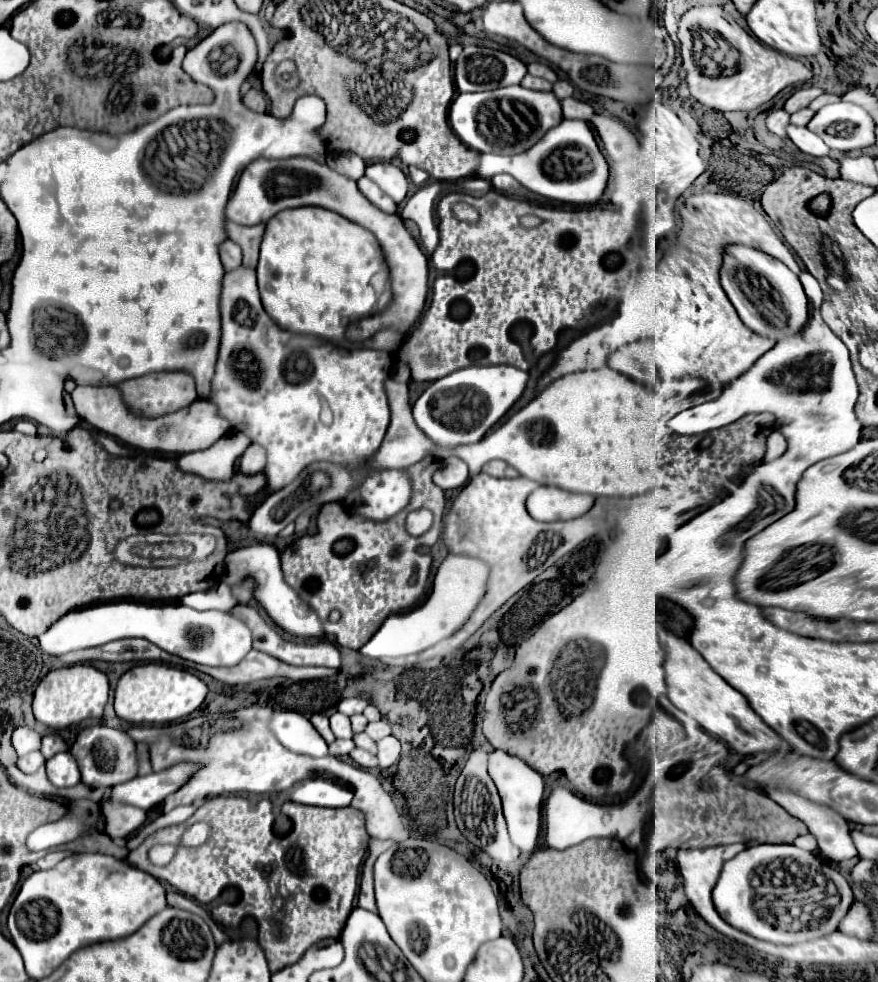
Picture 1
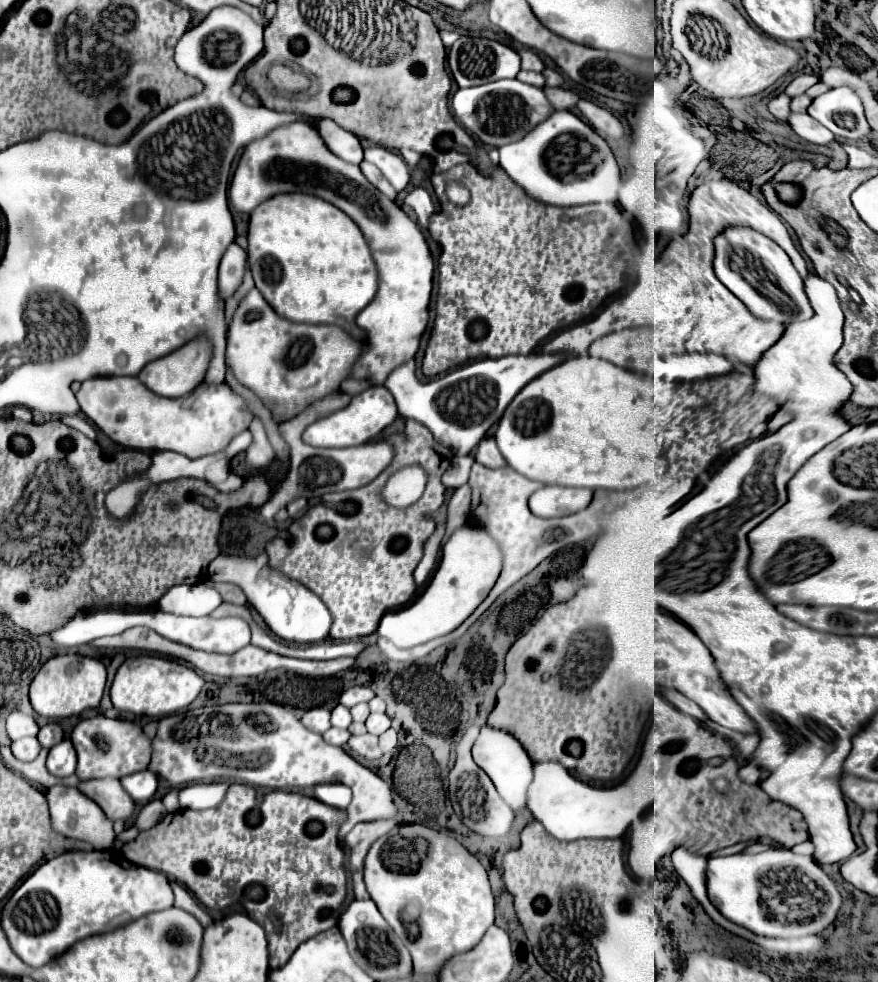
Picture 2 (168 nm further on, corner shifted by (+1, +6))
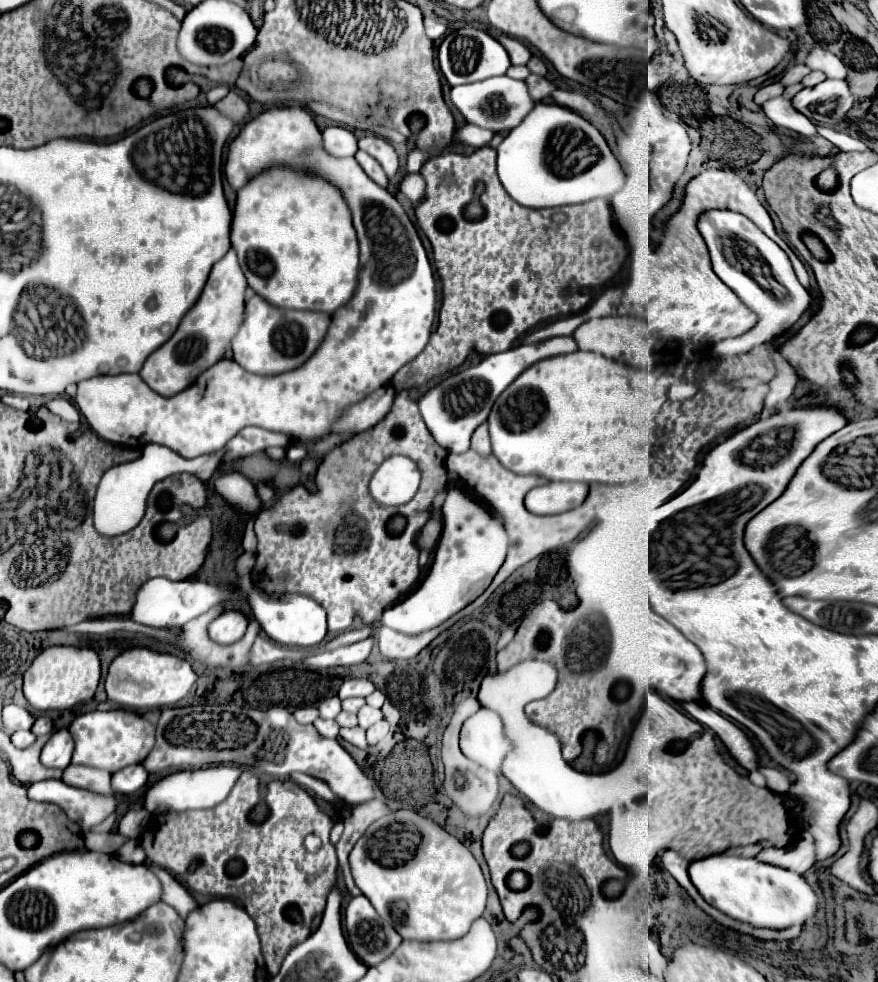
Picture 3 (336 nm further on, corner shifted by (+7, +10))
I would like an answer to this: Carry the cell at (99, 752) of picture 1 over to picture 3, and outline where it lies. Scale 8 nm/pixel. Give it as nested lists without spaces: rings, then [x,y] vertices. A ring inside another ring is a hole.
[[[124,709],[106,711],[106,713],[102,711],[84,713],[76,717],[68,729],[76,743],[72,763],[104,769],[110,773],[116,773],[118,769],[134,763],[142,763],[154,745],[154,725],[150,725],[138,713],[124,711]]]

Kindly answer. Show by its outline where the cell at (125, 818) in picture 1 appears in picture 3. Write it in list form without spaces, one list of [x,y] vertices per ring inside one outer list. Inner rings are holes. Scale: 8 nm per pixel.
[[[68,765],[64,769],[64,783],[78,789],[88,789],[98,795],[112,795],[110,785],[110,773],[92,769],[92,767],[80,767],[80,765]]]

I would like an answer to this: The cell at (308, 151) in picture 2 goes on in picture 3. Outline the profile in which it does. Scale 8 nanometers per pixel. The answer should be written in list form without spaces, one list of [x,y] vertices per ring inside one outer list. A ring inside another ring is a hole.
[[[272,107],[260,113],[250,123],[246,123],[240,135],[228,147],[228,159],[226,159],[224,173],[226,173],[226,181],[230,183],[230,187],[234,191],[240,191],[252,177],[272,167],[290,167],[302,173],[312,173],[340,189],[348,209],[352,211],[354,229],[360,241],[360,263],[362,263],[360,283],[358,283],[358,289],[352,301],[346,307],[340,307],[332,315],[332,325],[328,329],[324,343],[304,363],[304,367],[282,373],[282,375],[274,375],[274,377],[254,375],[242,369],[236,361],[222,359],[216,365],[212,365],[208,371],[204,371],[188,389],[172,397],[162,397],[154,393],[140,379],[140,375],[114,375],[114,377],[98,375],[98,377],[80,381],[74,401],[80,413],[90,423],[90,427],[102,439],[122,445],[122,437],[124,437],[124,445],[136,445],[136,447],[142,447],[146,443],[158,443],[158,445],[170,447],[182,457],[198,457],[198,455],[216,453],[224,449],[224,445],[242,427],[248,427],[248,425],[256,425],[268,431],[288,433],[290,437],[300,439],[300,441],[320,439],[322,435],[330,431],[330,425],[336,421],[338,413],[342,413],[344,407],[364,399],[374,389],[388,385],[394,373],[400,367],[404,367],[408,361],[412,361],[428,343],[430,329],[434,323],[434,311],[436,311],[434,271],[430,267],[430,261],[426,257],[426,251],[418,237],[416,227],[412,225],[408,215],[402,213],[404,209],[394,199],[394,195],[378,187],[362,171],[362,167],[358,165],[354,157],[338,159],[326,153],[322,147],[320,129],[316,127],[310,113],[304,111],[302,107]]]

